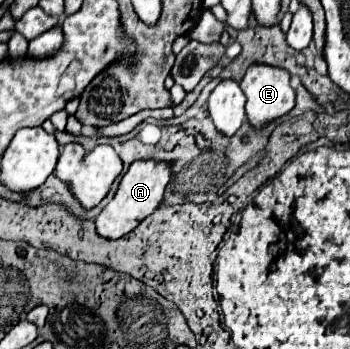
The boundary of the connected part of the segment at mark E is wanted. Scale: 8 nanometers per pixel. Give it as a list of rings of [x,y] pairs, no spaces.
[[[250,65],[240,89],[246,95],[246,119],[260,131],[268,123],[284,117],[294,107],[294,89],[284,69],[270,65]]]

